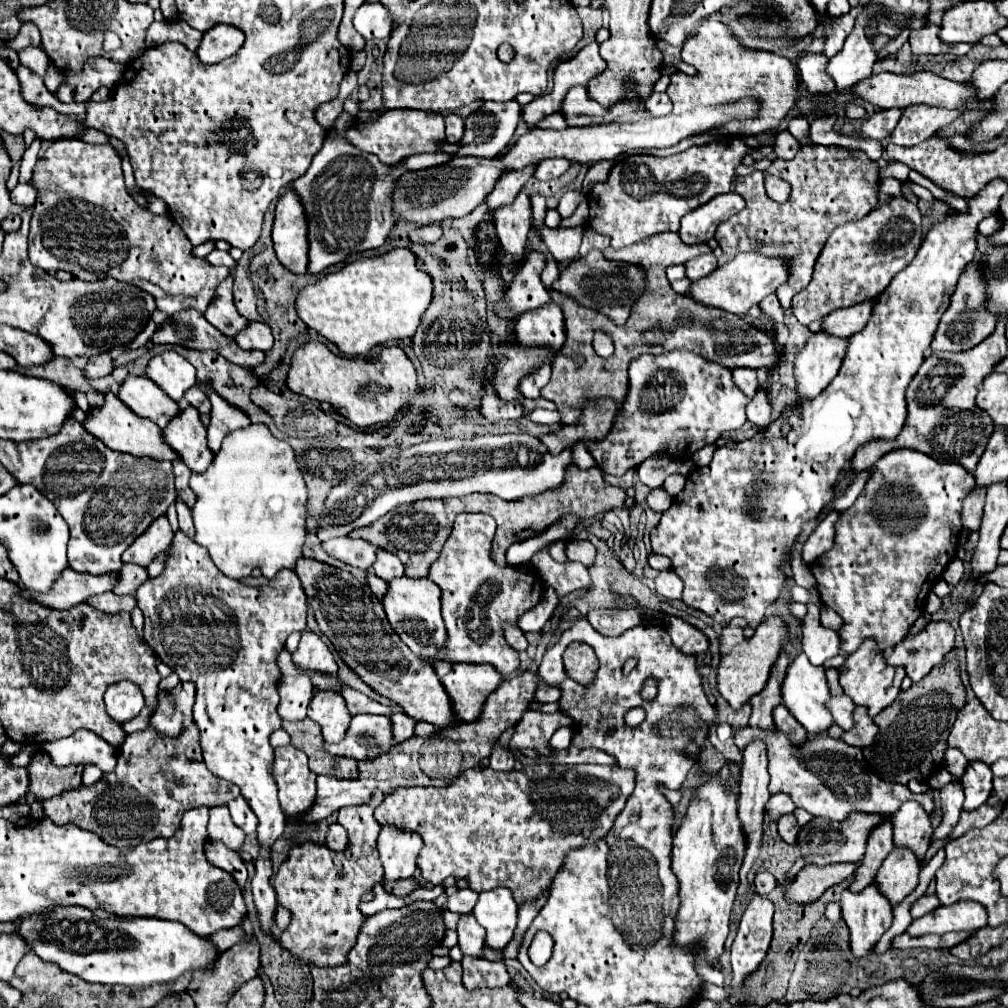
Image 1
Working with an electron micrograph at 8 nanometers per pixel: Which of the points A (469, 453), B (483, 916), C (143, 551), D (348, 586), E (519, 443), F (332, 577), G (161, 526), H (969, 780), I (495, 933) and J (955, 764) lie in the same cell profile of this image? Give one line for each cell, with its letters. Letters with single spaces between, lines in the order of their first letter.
A E
B I
C G
D F
H
J

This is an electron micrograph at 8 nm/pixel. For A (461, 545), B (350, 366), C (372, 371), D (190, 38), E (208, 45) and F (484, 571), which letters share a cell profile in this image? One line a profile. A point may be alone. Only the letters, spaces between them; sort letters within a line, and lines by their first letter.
A F
B C
D
E

